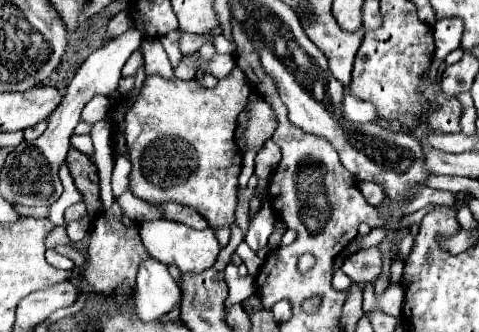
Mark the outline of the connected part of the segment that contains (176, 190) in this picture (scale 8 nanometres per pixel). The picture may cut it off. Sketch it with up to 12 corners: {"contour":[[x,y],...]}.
{"contour":[[241,67],[149,75],[125,115],[131,193],[235,221]]}

